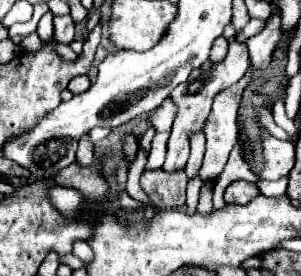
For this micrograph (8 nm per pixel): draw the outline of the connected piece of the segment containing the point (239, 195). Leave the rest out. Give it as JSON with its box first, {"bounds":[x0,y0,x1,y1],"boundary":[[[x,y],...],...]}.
{"bounds":[224,180,260,204],"boundary":[[[240,180],[233,182],[227,187],[224,200],[226,203],[231,204],[247,204],[255,198],[257,194],[260,194],[260,191],[255,183]]]}

